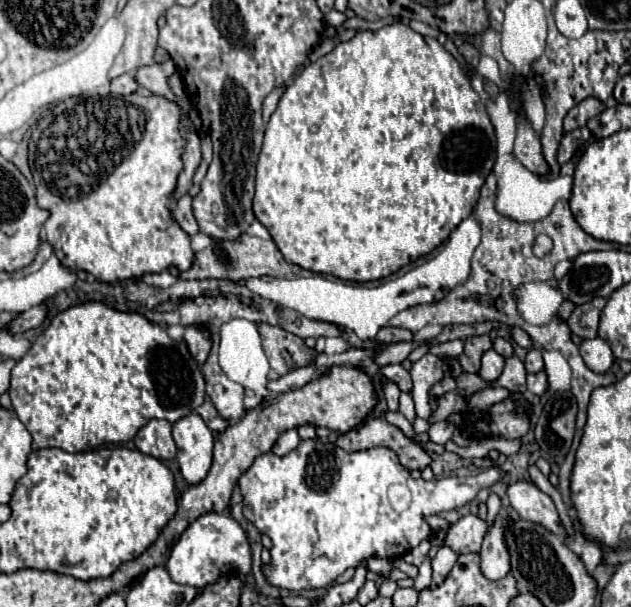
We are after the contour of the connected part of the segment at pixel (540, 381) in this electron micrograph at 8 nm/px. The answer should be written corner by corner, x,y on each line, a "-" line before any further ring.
545,371
527,375
527,391
531,395
537,395
537,397
541,397
547,391
547,375
545,375

